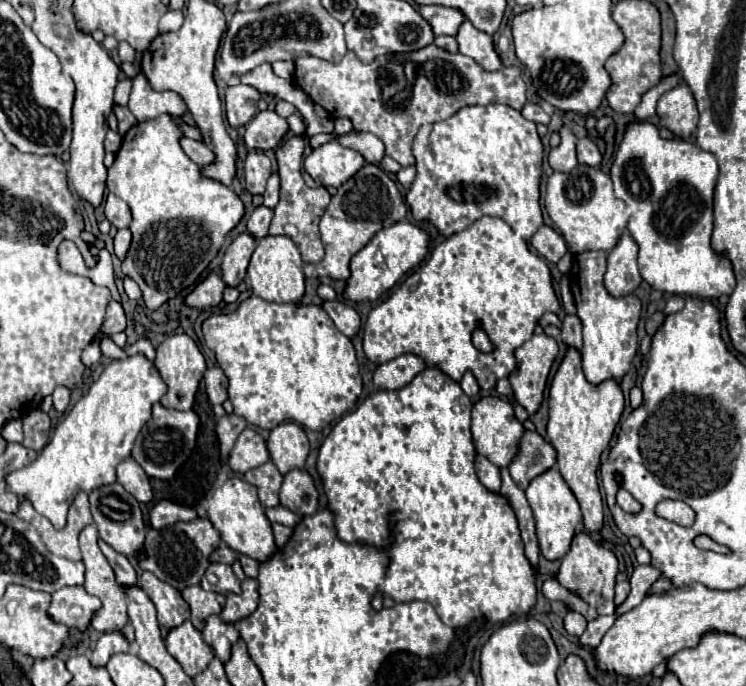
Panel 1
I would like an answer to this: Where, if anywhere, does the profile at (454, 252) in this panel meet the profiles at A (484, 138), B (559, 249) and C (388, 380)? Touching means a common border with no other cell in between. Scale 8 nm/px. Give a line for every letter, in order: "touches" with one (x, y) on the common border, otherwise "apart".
A: touches (496, 217)
B: touches (537, 253)
C: touches (405, 353)

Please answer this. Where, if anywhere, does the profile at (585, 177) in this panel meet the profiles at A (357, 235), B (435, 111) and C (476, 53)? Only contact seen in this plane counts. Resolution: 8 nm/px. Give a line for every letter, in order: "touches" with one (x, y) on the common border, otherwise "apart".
A: apart
B: apart
C: apart

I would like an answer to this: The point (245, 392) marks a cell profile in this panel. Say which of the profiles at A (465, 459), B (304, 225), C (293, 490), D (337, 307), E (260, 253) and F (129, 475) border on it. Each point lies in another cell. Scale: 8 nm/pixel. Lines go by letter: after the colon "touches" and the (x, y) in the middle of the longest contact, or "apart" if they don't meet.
A: touches (346, 414)
B: apart
C: apart
D: touches (334, 323)
E: touches (274, 302)
F: apart

